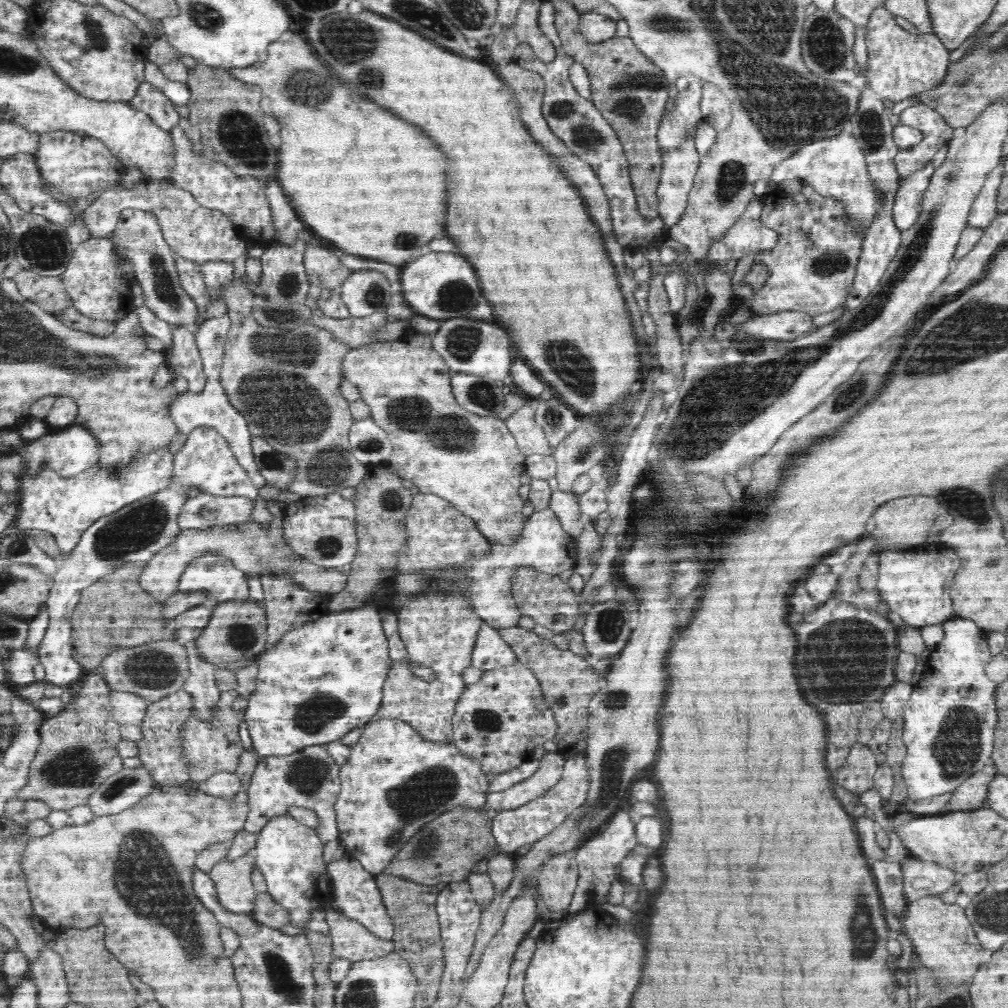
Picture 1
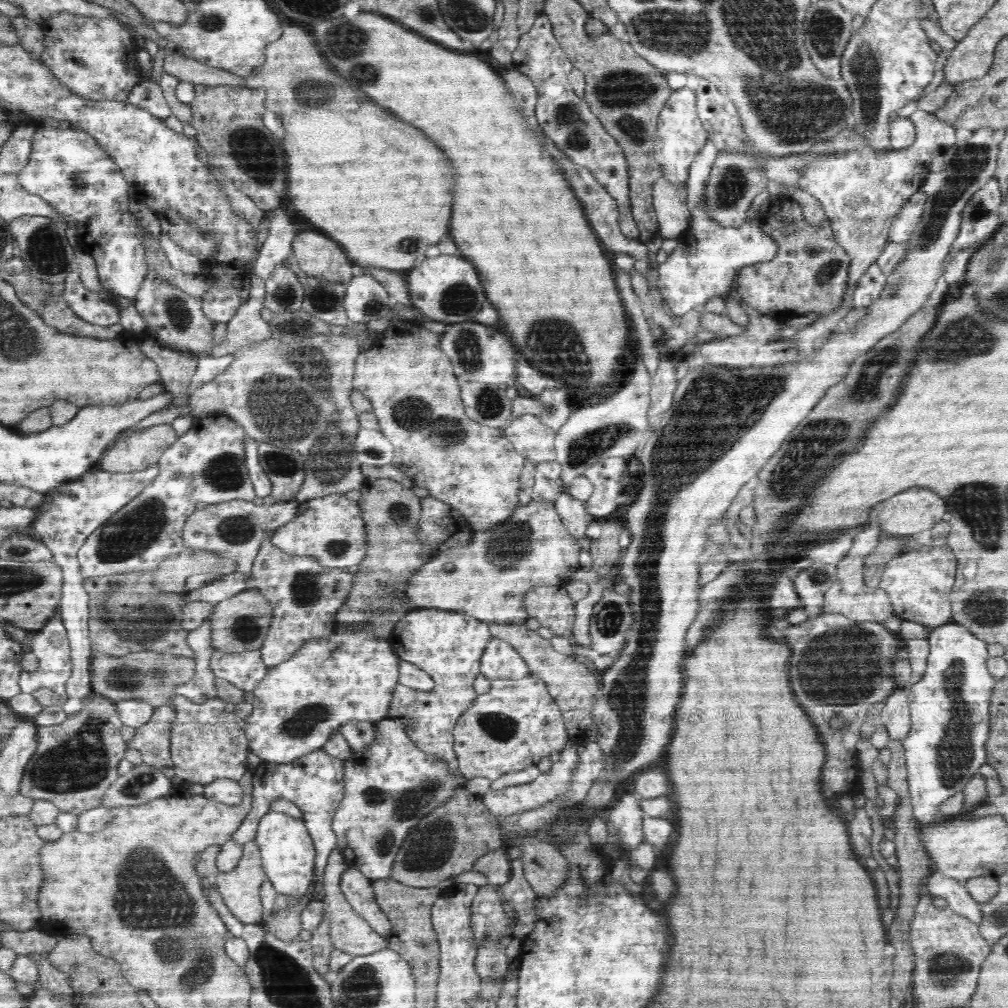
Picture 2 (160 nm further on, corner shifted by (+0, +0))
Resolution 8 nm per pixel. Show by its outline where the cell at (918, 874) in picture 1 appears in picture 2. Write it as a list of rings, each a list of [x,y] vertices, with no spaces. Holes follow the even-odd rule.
[[[933,870],[926,880],[927,894],[939,896],[947,900],[947,906],[960,916],[965,916],[968,920],[978,925],[984,917],[980,911],[980,903],[970,896],[963,881],[946,877],[938,870]]]

